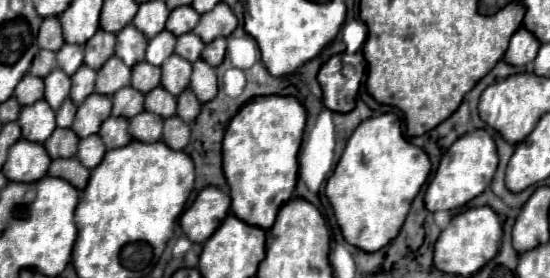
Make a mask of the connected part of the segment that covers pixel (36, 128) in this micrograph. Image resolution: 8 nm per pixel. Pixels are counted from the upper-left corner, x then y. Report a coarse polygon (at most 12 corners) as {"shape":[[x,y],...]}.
{"shape":[[44,99],[22,107],[22,137],[44,143],[56,129]]}

